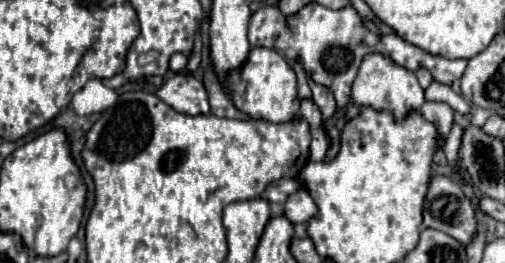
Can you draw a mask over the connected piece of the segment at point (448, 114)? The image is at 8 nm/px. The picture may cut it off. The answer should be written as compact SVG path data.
M425 102L421 106L421 116L425 120L429 120L431 124L435 124L437 128L437 142L439 142L439 148L443 148L455 120L453 120L453 110L449 108L449 104L443 104L443 102Z

